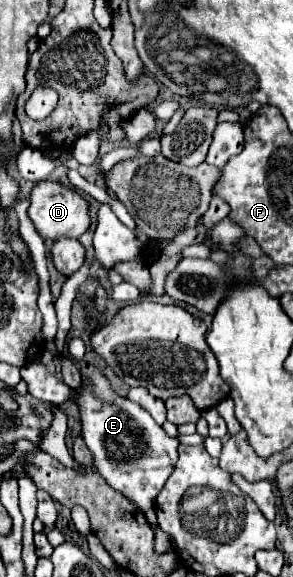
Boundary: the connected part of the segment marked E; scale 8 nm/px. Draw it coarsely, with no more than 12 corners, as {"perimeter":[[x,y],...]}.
{"perimeter":[[83,366],[83,438],[101,476],[153,508],[179,442]]}

